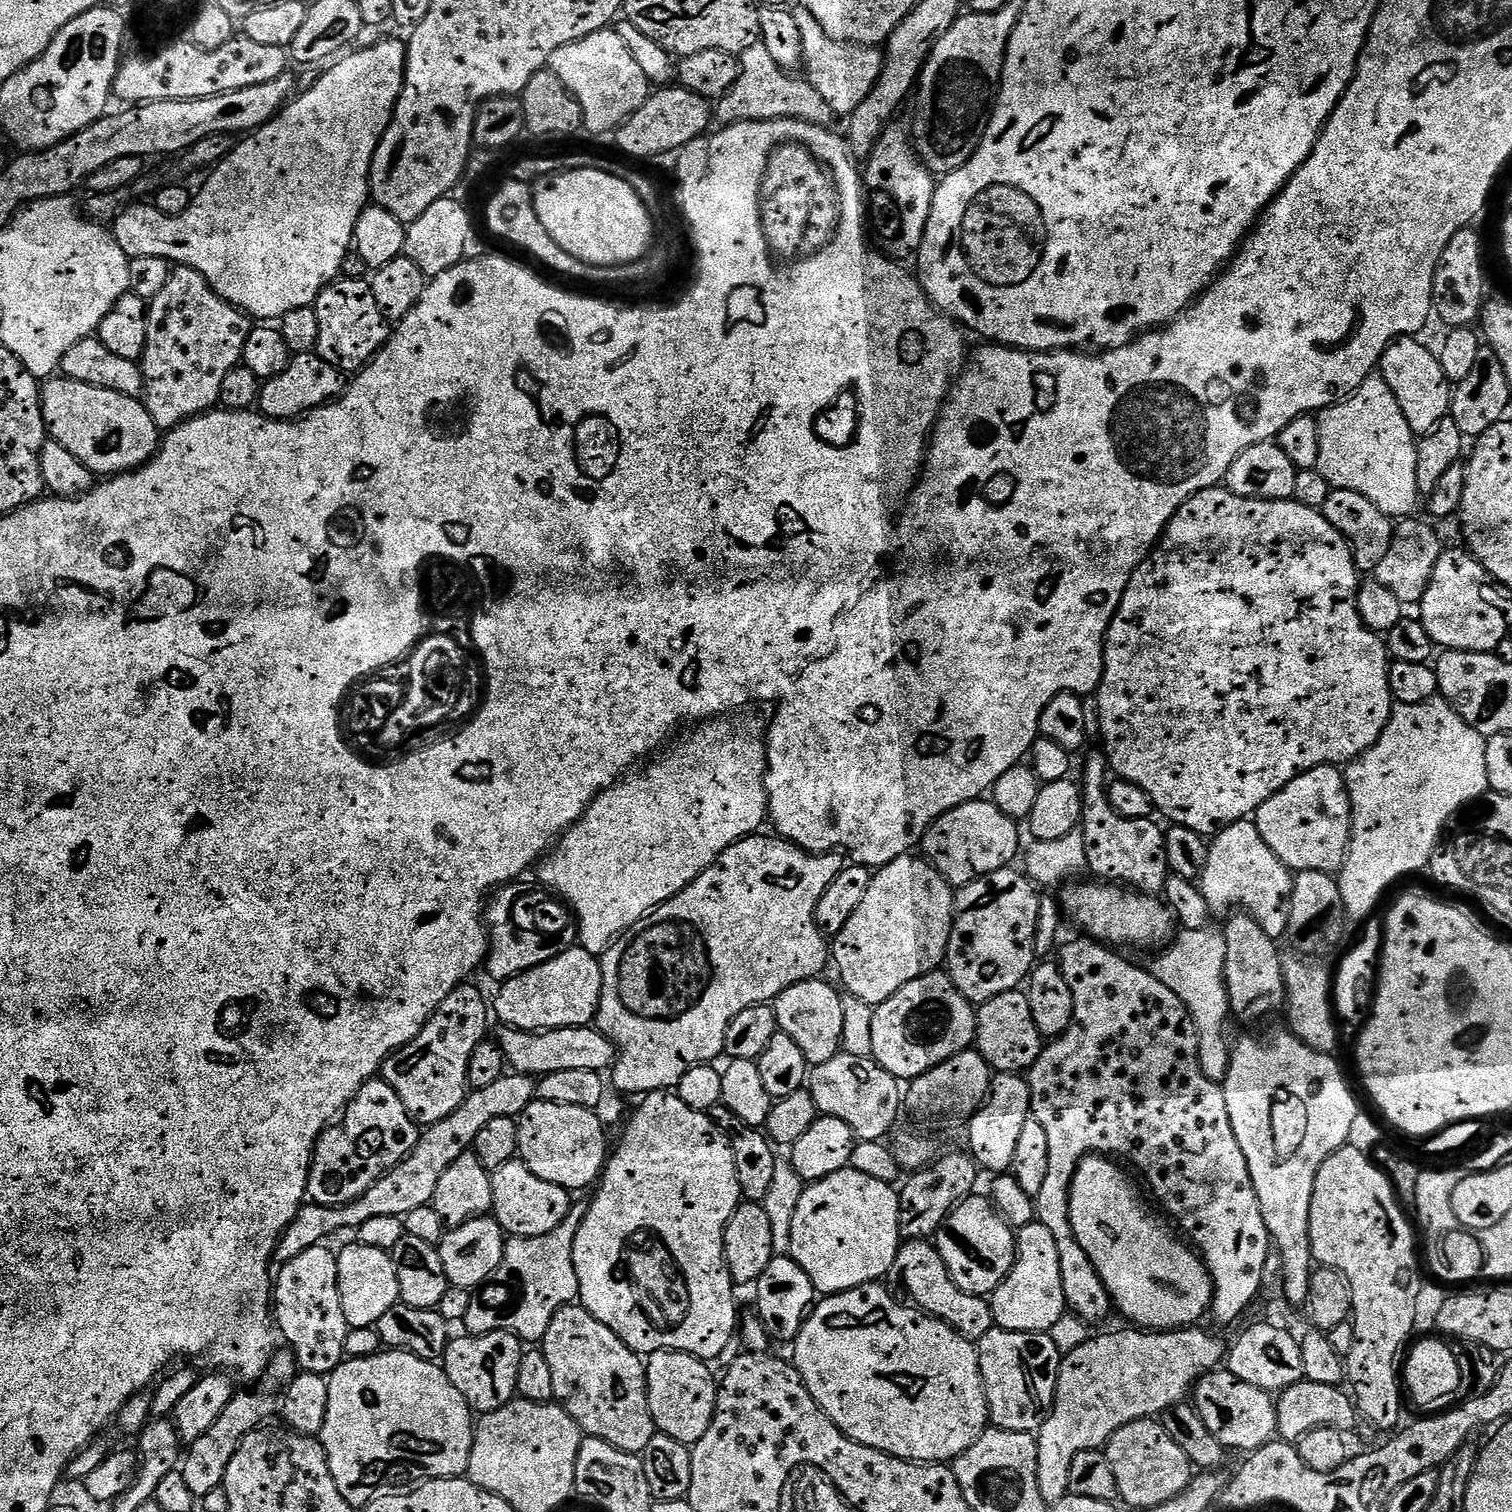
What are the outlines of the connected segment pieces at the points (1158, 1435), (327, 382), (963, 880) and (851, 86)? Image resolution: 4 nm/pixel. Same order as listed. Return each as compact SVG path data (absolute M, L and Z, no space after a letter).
M1152 1418L1135 1420L1115 1429L1108 1437L1106 1451L1114 1478L1118 1478L1119 1499L1132 1508L1150 1510L1170 1502L1186 1490L1194 1475L1193 1464L1182 1452L1182 1447L1174 1442L1160 1422Z
M298 352L281 376L263 381L258 408L271 420L299 420L315 408L323 408L325 404L339 400L345 391L345 373L323 360L316 352Z
M991 799L971 800L942 814L928 827L922 841L923 855L949 884L963 886L974 882L979 876L1009 867L1012 859L1021 855L1020 828L1021 825L1002 814L1000 807Z
M806 10L796 12L798 30L802 30L802 72L810 86L822 94L823 100L837 117L851 116L871 94L883 72L883 53L872 46L847 44L830 38Z

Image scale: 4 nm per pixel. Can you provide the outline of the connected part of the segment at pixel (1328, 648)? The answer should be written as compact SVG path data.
M1224 486L1207 488L1191 496L1176 511L1176 515L1172 517L1172 521L1165 528L1164 535L1161 536L1159 544L1152 549L1152 553L1148 555L1148 558L1140 563L1138 570L1134 570L1134 574L1122 594L1122 602L1110 622L1108 633L1104 639L1104 673L1095 695L1098 698L1098 710L1101 711L1099 739L1101 741L1104 740L1102 751L1108 757L1109 769L1119 779L1126 782L1134 782L1134 786L1142 786L1142 790L1146 790L1146 794L1152 799L1153 809L1157 813L1161 812L1168 819L1168 822L1181 824L1195 832L1215 834L1221 828L1227 826L1227 824L1249 819L1249 817L1260 809L1262 802L1266 802L1275 792L1285 788L1291 780L1298 778L1304 772L1314 770L1323 764L1344 766L1355 760L1357 756L1362 755L1366 750L1370 750L1370 746L1374 746L1374 742L1378 742L1382 730L1386 730L1386 726L1390 722L1390 714L1394 707L1394 701L1392 691L1390 690L1390 678L1388 677L1390 657L1388 655L1387 643L1377 633L1370 631L1358 614L1356 591L1360 589L1361 583L1362 576L1361 573L1356 571L1356 563L1352 557L1352 547L1349 546L1348 539L1342 534L1338 534L1338 530L1334 530L1334 526L1330 526L1330 522L1324 517L1323 511L1311 508L1310 506L1302 506L1295 498L1291 500L1242 498L1238 494L1229 492L1227 487Z

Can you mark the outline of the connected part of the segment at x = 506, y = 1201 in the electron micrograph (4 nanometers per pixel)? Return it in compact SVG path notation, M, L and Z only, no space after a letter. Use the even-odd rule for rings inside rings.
M519 1158L494 1169L492 1189L494 1198L491 1215L509 1237L550 1234L550 1230L564 1221L574 1203L573 1197L568 1197L571 1196L569 1189L554 1182L546 1182L546 1178L538 1178L538 1174L531 1172Z

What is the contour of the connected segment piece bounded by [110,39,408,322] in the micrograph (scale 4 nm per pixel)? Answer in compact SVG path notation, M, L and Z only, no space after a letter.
M403 39L380 40L377 44L362 49L361 52L351 52L349 51L347 55L340 58L345 58L345 60L337 59L331 65L333 68L309 92L301 91L279 116L275 116L270 123L263 124L255 132L245 135L233 147L228 157L211 169L210 175L212 177L201 186L200 193L197 191L193 195L192 205L181 216L162 214L162 210L158 210L155 203L152 202L148 202L148 204L129 203L110 228L118 246L122 246L122 250L129 254L143 254L150 258L166 258L173 265L198 270L198 274L202 274L202 278L206 278L206 282L210 282L212 289L222 299L230 302L245 316L256 322L279 322L292 310L313 307L320 291L343 273L340 271L343 270L344 263L348 260L348 252L350 256L353 251L358 218L370 204L372 159L378 150L381 138L384 137L386 130L392 124L392 116L396 113L396 103L400 101L400 95L404 90L404 71L408 66L408 53Z

